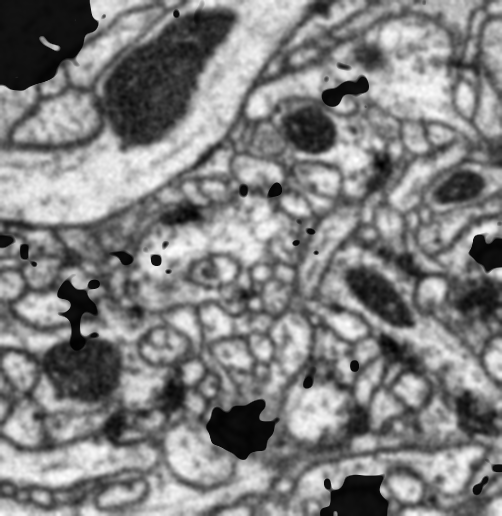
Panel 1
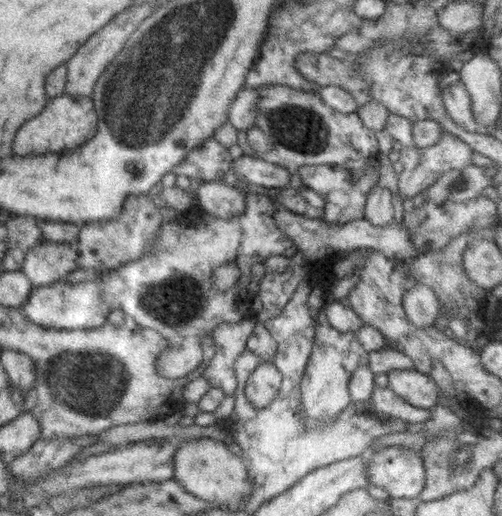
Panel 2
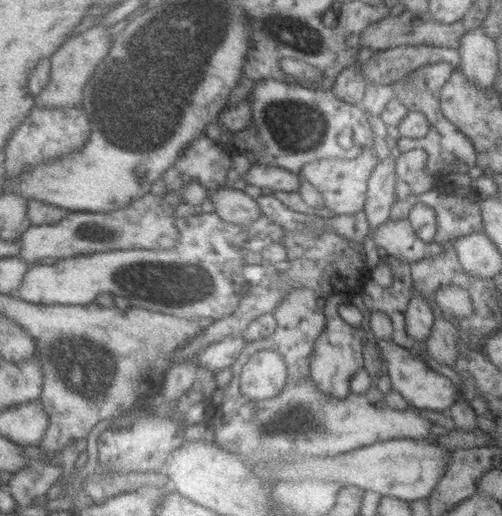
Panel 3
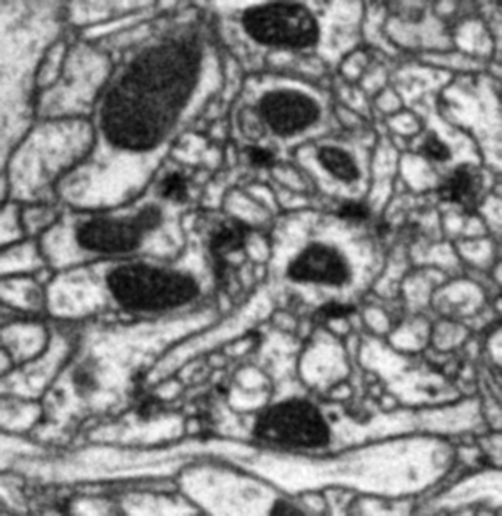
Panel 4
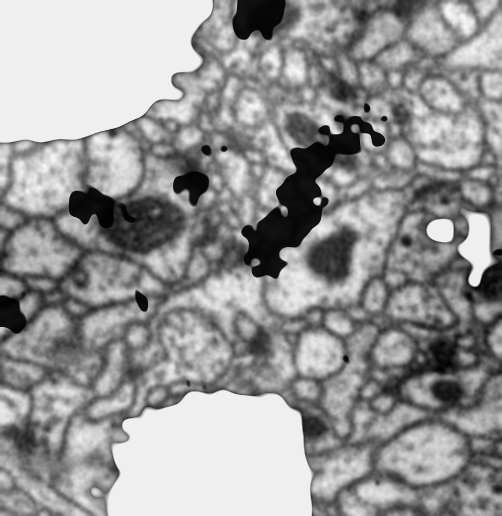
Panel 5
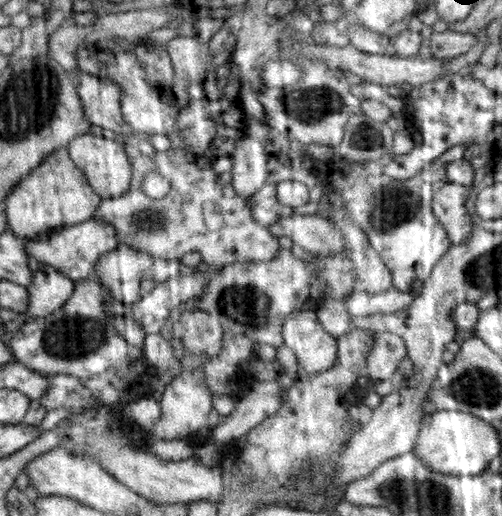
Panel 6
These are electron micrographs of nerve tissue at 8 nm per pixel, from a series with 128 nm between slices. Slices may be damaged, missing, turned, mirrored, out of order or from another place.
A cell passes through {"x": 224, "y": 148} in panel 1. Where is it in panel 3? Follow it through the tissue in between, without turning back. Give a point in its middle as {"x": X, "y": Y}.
{"x": 203, "y": 161}

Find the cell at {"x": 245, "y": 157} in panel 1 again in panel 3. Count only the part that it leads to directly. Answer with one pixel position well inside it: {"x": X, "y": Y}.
{"x": 278, "y": 180}

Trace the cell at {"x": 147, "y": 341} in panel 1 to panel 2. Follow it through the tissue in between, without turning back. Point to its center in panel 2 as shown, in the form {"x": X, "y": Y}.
{"x": 175, "y": 296}

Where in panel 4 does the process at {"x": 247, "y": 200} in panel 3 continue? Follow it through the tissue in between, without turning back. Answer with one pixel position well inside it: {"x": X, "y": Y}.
{"x": 243, "y": 209}

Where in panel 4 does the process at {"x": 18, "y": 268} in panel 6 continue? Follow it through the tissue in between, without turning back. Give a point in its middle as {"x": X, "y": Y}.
{"x": 3, "y": 228}

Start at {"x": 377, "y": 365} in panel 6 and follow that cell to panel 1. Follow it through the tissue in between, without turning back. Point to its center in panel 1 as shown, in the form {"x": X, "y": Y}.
{"x": 431, "y": 291}

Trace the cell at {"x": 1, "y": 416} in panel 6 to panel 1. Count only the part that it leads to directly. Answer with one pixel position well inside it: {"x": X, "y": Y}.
{"x": 23, "y": 425}

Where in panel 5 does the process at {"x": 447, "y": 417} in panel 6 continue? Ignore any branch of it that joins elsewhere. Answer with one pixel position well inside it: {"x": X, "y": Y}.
{"x": 430, "y": 453}

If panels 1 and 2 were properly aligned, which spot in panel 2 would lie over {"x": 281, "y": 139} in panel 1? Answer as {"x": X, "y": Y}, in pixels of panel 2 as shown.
{"x": 278, "y": 142}

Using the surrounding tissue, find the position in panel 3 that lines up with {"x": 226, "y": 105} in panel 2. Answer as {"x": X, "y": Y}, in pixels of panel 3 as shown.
{"x": 231, "y": 106}

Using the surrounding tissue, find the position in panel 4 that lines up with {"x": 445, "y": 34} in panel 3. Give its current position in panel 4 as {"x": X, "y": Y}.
{"x": 448, "y": 36}

